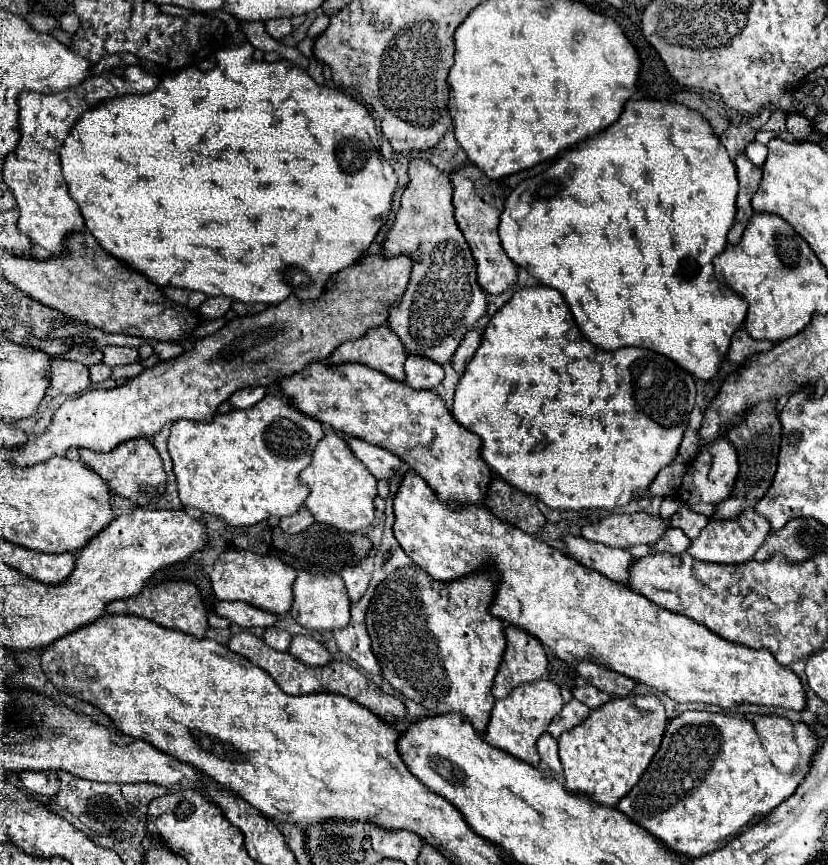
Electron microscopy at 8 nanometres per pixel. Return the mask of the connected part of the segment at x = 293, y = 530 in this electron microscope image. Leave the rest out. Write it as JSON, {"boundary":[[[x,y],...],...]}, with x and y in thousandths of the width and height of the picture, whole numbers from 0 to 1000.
{"boundary":[[[365,585],[357,594],[338,601],[338,610],[348,617],[360,617],[360,615],[370,613],[374,606],[379,606],[379,597],[374,594],[374,590],[370,585]]]}

